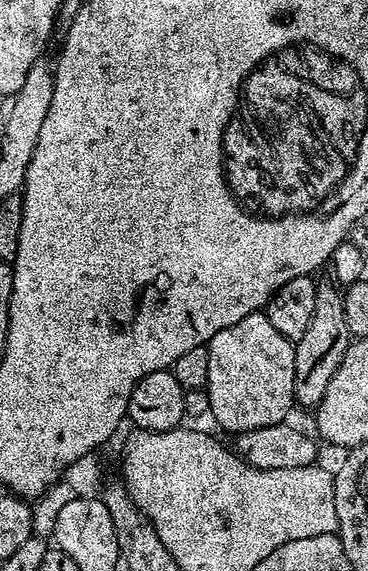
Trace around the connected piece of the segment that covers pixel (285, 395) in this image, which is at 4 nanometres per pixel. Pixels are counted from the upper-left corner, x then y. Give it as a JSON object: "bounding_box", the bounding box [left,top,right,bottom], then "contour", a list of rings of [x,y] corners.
{"bounding_box":[205,312,295,436],"contour":[[[264,312],[243,316],[239,324],[215,332],[207,345],[205,389],[209,392],[209,414],[223,429],[238,436],[248,430],[279,425],[289,418],[289,409],[295,406],[294,343],[271,325]]]}

